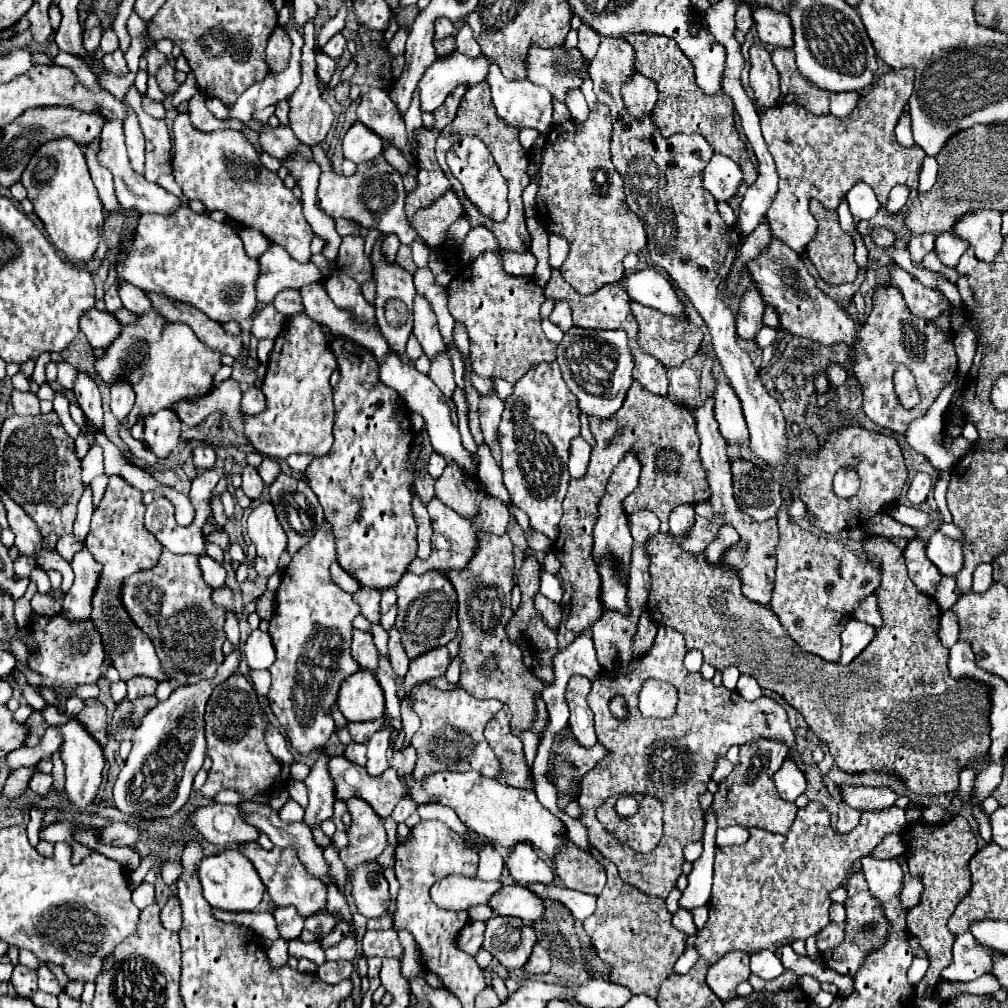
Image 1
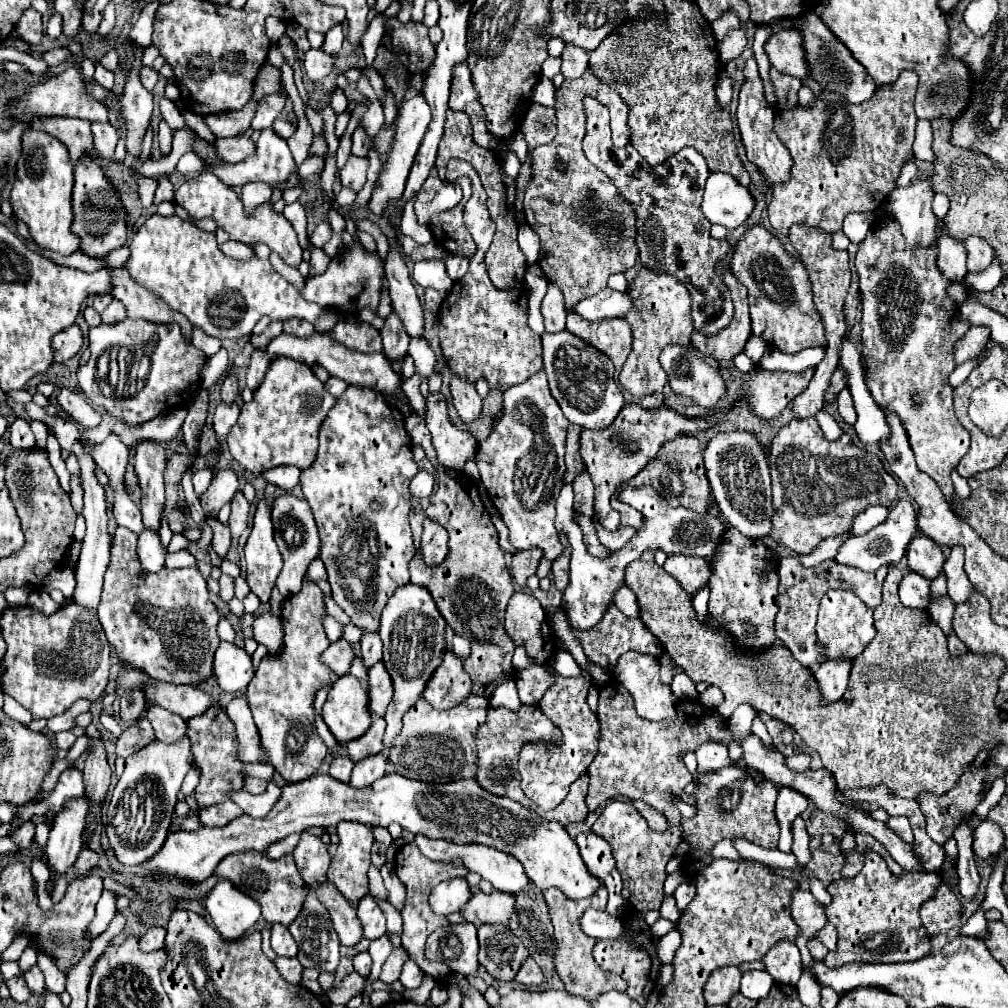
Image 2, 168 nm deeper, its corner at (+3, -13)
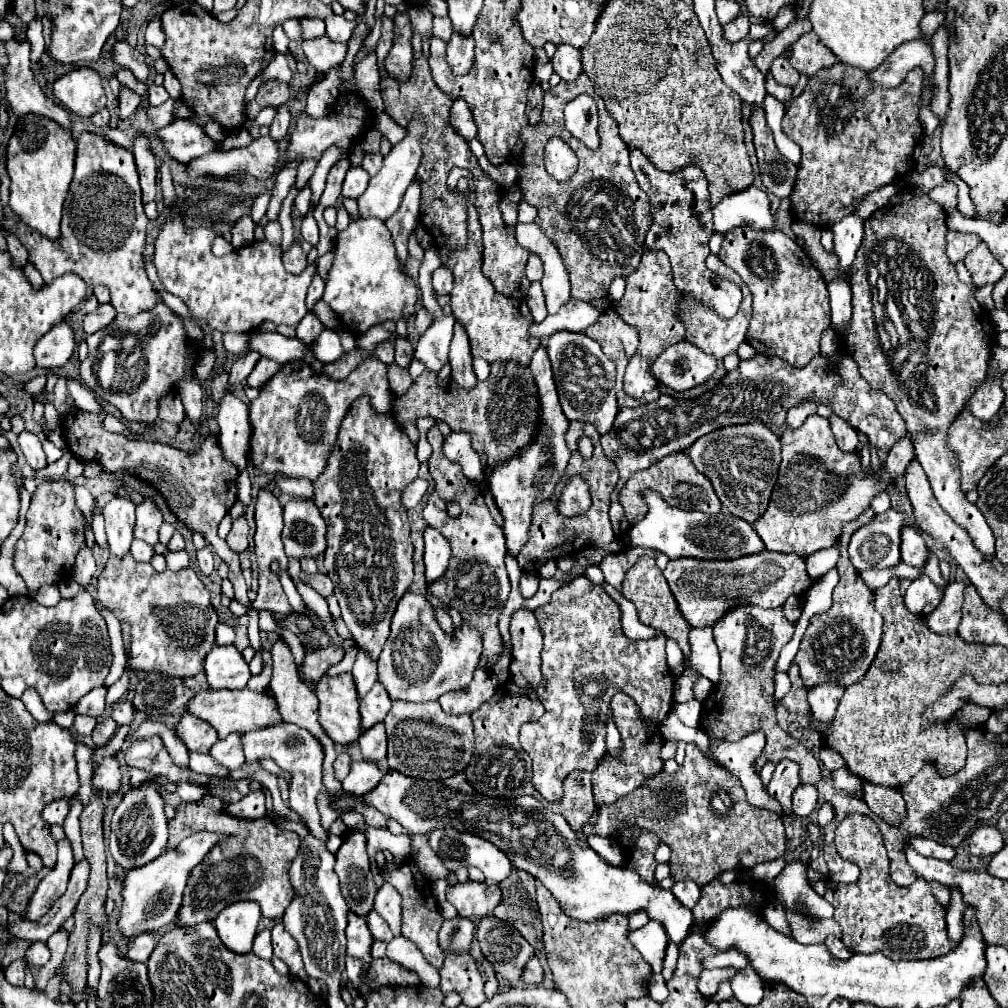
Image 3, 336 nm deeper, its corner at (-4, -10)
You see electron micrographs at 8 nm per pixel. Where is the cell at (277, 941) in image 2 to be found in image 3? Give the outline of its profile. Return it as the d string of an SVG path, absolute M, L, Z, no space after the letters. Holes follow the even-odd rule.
M282 923L272 927L272 947L274 947L274 955L288 965L292 977L300 977L300 981L308 981L308 975L304 971L298 945L290 937L290 933L284 929Z

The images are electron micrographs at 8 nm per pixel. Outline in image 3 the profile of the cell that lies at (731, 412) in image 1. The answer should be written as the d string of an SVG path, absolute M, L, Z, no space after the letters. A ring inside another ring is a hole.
M680 341L668 347L652 363L652 375L674 391L686 391L704 383L716 369L718 361L696 345Z

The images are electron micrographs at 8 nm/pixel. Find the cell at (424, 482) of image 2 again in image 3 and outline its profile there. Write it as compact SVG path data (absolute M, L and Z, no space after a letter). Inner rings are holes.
M424 479L412 481L412 483L404 489L404 493L402 493L402 505L404 505L404 509L416 507L416 505L420 503L422 495L426 493L426 489L428 489L428 483L426 483Z

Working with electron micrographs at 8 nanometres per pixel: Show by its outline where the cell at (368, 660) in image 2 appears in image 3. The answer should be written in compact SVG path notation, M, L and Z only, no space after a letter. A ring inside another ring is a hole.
M358 649L358 659L352 667L352 677L356 683L358 701L360 701L376 683L376 661L372 661L362 649Z

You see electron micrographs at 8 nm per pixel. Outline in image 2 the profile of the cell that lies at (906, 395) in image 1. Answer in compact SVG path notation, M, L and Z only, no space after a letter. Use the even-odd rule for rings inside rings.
M885 216L873 224L873 228L869 230L869 236L859 244L859 250L855 256L855 268L859 274L861 306L863 306L863 320L861 320L863 352L861 354L867 362L865 376L867 376L867 386L871 390L871 396L883 410L889 408L889 412L901 418L901 424L909 434L909 442L915 452L917 466L939 484L945 500L949 502L953 494L951 470L956 468L959 460L967 454L969 442L971 442L969 432L961 426L961 422L955 415L953 388L948 381L949 375L955 368L953 346L967 332L969 324L961 318L959 308L953 304L953 300L947 298L945 288L949 280L939 272L935 258L937 258L935 246L929 250L907 246L897 220L891 216ZM916 391L921 394L922 401L914 405L911 402L911 396Z

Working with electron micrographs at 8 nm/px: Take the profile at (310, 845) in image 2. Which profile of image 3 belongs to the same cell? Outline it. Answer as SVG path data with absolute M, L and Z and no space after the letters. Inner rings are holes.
M306 837L300 845L300 853L290 865L290 881L294 889L294 899L284 911L282 923L286 931L298 941L300 955L308 977L326 981L328 989L340 991L340 975L344 969L346 957L346 917L348 905L340 893L338 877L334 873L336 857L326 849L326 845L314 837Z

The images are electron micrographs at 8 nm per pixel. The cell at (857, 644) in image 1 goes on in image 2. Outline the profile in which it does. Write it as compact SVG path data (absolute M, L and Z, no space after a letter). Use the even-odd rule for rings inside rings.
M841 658L841 660L827 660L815 670L815 678L819 682L825 702L835 702L843 696L851 666L853 666L851 658Z

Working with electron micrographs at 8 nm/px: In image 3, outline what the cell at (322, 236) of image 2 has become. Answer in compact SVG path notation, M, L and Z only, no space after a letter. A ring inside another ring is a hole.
M308 213L308 215L304 217L304 221L302 221L302 237L304 237L304 241L308 241L310 245L316 245L316 243L318 243L318 225L316 225L312 213Z

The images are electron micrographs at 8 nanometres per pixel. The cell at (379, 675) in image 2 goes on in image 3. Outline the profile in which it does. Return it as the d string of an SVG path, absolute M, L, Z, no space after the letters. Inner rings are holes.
M376 683L372 687L372 691L360 701L360 721L362 721L362 729L370 729L372 725L384 721L386 713L390 711L392 701L388 697L388 693L384 691L384 687L380 683Z

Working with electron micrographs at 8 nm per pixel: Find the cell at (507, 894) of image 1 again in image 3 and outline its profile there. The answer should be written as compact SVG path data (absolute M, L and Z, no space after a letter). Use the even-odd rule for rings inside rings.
M466 881L466 883L448 885L446 899L456 907L458 915L478 921L494 911L494 907L502 899L502 893L496 885Z

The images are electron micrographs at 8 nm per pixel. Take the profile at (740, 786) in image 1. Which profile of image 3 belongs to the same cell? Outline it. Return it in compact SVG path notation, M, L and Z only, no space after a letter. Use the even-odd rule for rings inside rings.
M696 745L686 747L684 763L678 767L674 775L668 775L662 769L660 773L656 773L656 777L650 777L648 783L644 781L640 789L620 797L615 803L602 805L596 823L592 826L586 824L582 829L582 834L612 837L616 835L620 827L638 827L638 829L648 829L650 833L654 833L660 839L660 843L668 845L672 851L670 861L668 861L670 877L674 881L694 881L700 887L710 883L720 871L752 869L758 863L782 857L784 843L786 843L782 819L774 813L768 813L766 809L748 805L740 781L736 781L736 777L732 777L726 769L720 769L710 759L706 759Z

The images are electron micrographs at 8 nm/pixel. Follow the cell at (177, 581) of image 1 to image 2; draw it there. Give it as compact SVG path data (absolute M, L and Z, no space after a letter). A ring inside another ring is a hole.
M117 528L111 542L111 564L105 572L99 622L121 662L141 668L151 678L171 684L197 686L213 676L213 652L221 640L217 636L217 608L209 598L205 578L197 568L163 568L157 574L139 578L138 535Z

